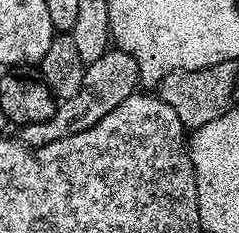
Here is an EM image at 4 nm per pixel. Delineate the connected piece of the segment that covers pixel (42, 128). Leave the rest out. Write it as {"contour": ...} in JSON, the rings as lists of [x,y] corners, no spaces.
{"contour":[[[110,48],[99,60],[86,65],[85,75],[83,76],[82,87],[75,96],[62,101],[57,107],[57,111],[51,116],[51,120],[42,122],[32,122],[20,127],[19,140],[25,146],[42,146],[51,144],[55,140],[65,138],[69,134],[78,134],[103,120],[107,112],[115,112],[127,96],[131,96],[139,86],[137,76],[137,65],[135,60],[127,52],[116,48]]]}

